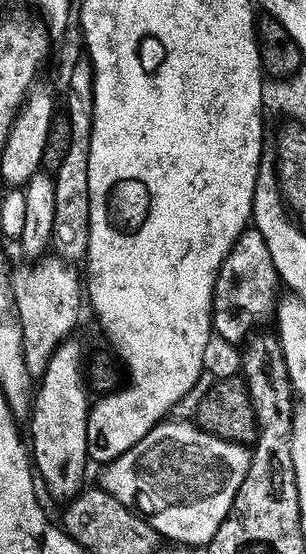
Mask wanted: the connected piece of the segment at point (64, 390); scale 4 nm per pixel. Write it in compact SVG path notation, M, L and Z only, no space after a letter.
M72 341L61 342L50 356L48 367L35 387L30 407L32 464L43 489L45 486L49 496L57 498L60 504L67 503L69 498L75 498L80 493L85 485L84 469L90 466L86 444L86 424L90 409L89 391L86 389L86 354L84 358L83 348Z

